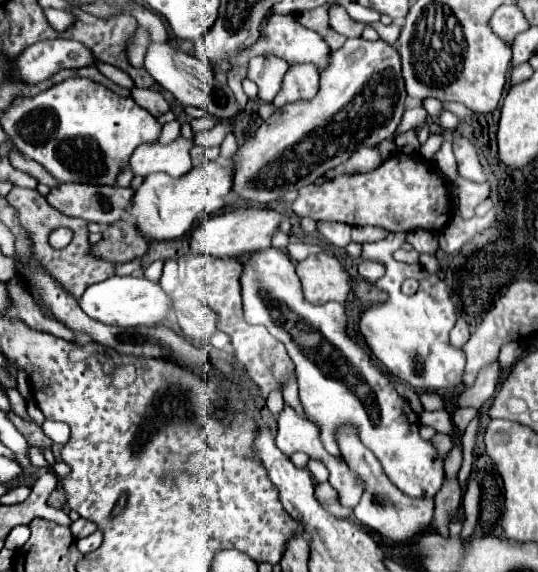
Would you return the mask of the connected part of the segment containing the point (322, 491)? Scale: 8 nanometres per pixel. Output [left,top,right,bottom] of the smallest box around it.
[316,482,352,518]

